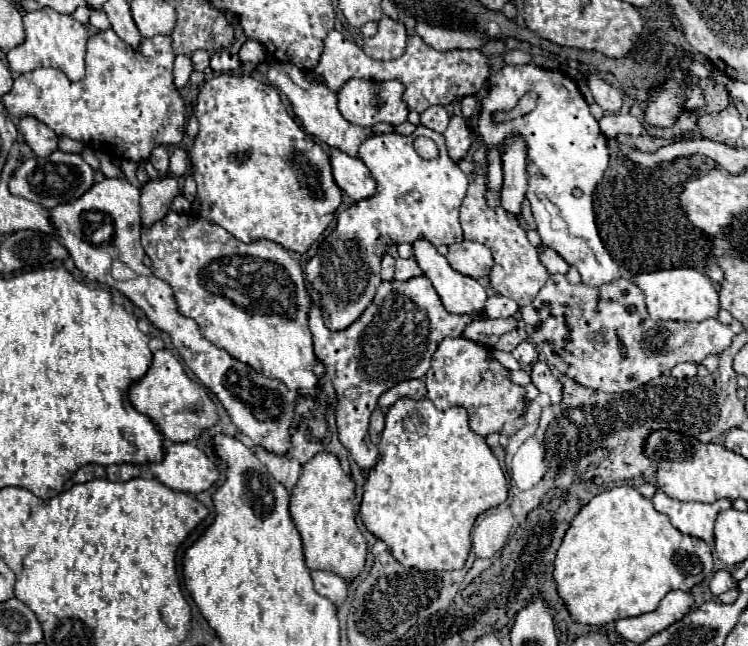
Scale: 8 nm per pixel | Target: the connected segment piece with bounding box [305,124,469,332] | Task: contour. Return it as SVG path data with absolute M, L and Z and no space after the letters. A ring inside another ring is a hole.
M419 124L411 136L401 136L397 132L371 136L365 144L361 144L359 158L379 184L377 196L343 208L337 216L335 230L321 242L317 254L305 264L305 276L321 294L323 320L331 332L351 326L371 304L375 290L381 284L381 258L393 242L391 234L407 234L407 242L417 240L417 236L425 236L435 246L449 246L463 240L459 206L465 198L469 178L447 156L445 140L439 132ZM415 134L439 138L441 154L437 160L423 160L415 152Z

